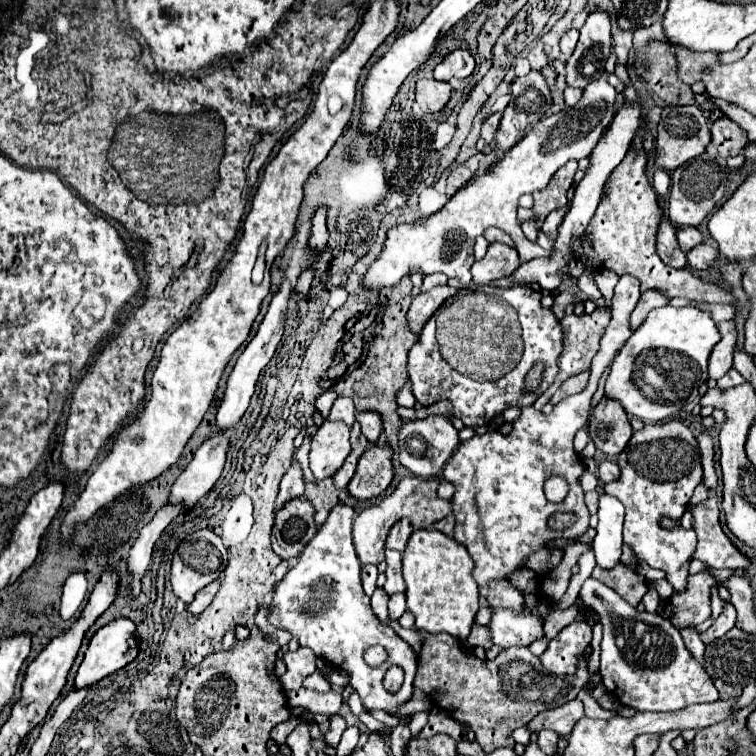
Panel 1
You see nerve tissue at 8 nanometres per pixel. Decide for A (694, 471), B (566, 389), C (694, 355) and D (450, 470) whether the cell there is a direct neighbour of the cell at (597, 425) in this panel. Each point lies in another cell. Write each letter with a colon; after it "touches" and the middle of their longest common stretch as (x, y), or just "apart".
A: touches (625, 446)
B: apart
C: touches (620, 405)
D: touches (589, 418)

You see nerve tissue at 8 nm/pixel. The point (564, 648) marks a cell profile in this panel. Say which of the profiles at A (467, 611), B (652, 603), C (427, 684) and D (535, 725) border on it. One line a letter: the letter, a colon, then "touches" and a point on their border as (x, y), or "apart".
A: apart
B: apart
C: touches (560, 674)
D: apart

